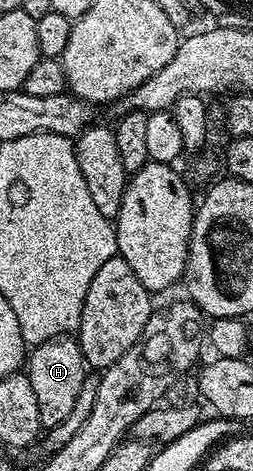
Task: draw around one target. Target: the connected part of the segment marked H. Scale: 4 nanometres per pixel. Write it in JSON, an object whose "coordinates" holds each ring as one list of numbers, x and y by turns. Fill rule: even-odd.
{"coordinates":[[64,334,56,339,46,340,44,344,34,345,26,357,25,371,29,382,33,382,37,410,41,410,41,429,55,428,65,422,77,402,77,394,81,394,81,386,89,379,87,361,83,358,78,339]]}

